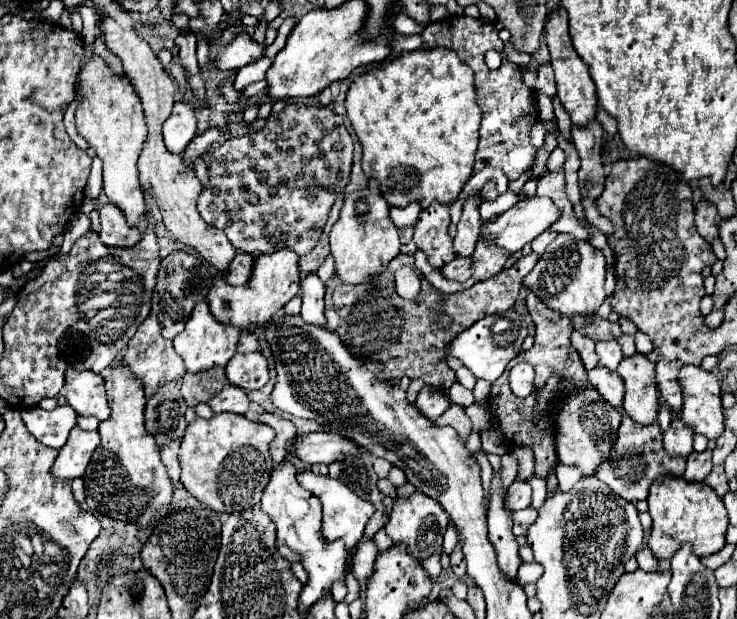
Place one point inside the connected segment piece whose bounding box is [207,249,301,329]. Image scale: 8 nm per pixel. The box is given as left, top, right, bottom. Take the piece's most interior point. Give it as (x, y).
(275, 280)

